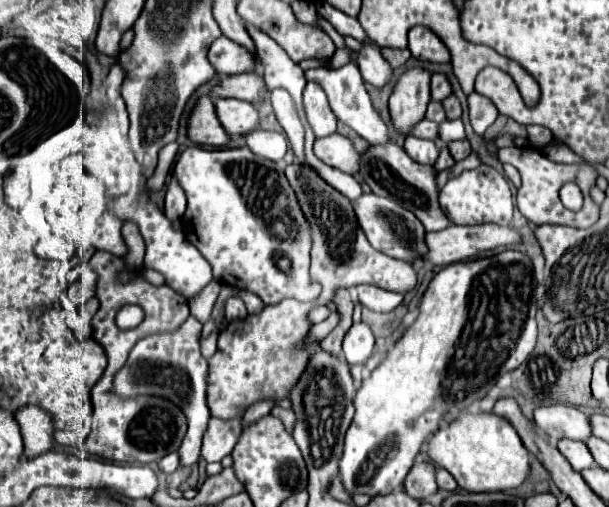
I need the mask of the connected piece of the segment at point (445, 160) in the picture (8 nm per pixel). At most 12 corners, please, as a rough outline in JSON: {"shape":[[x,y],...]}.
{"shape":[[441,146],[435,170],[441,172],[451,168],[455,160],[451,158],[447,146]]}

